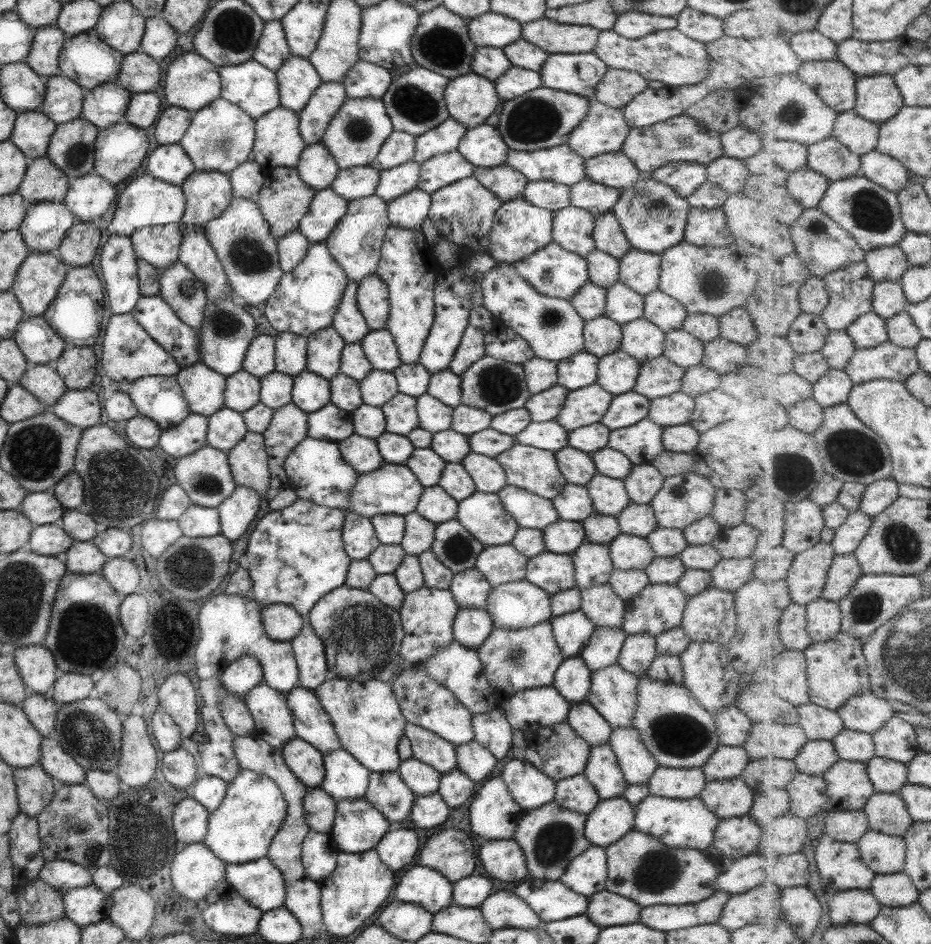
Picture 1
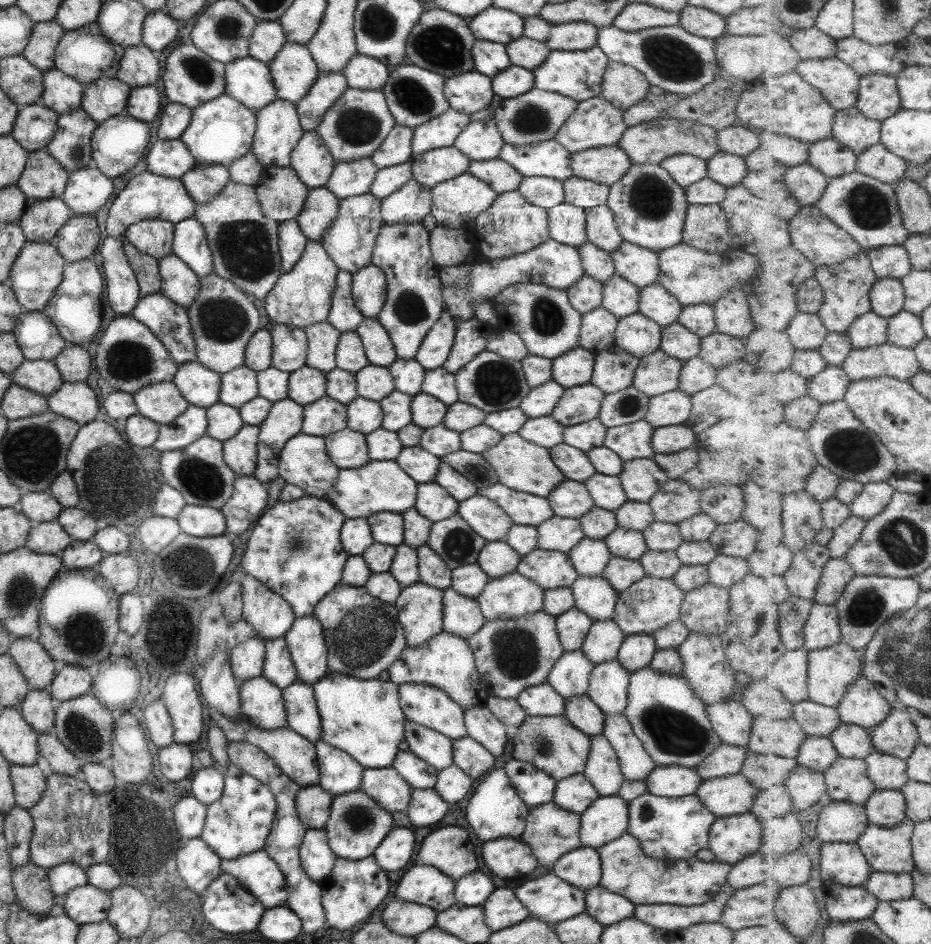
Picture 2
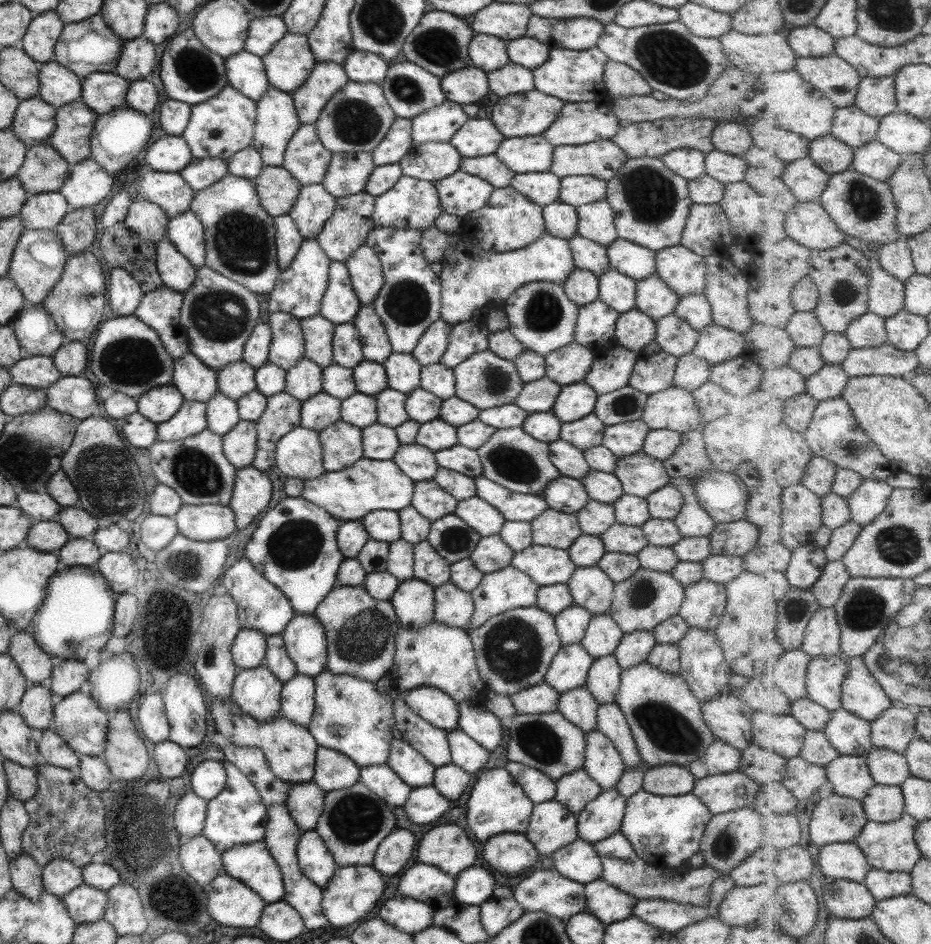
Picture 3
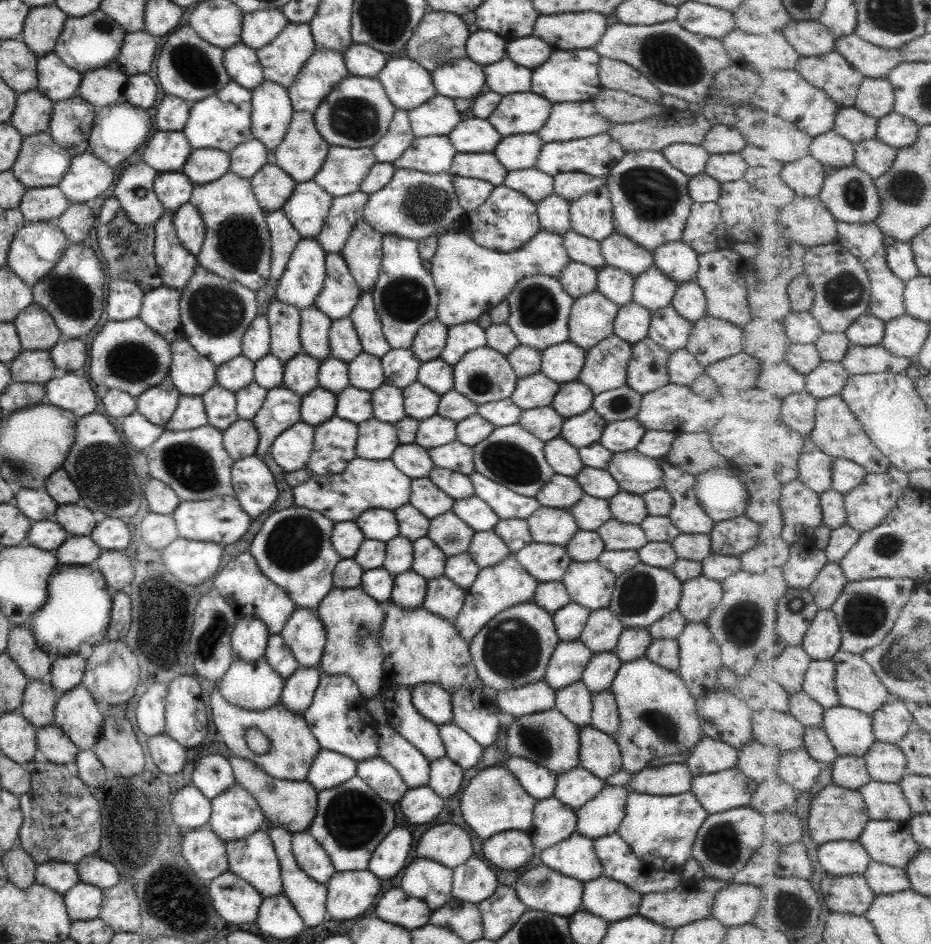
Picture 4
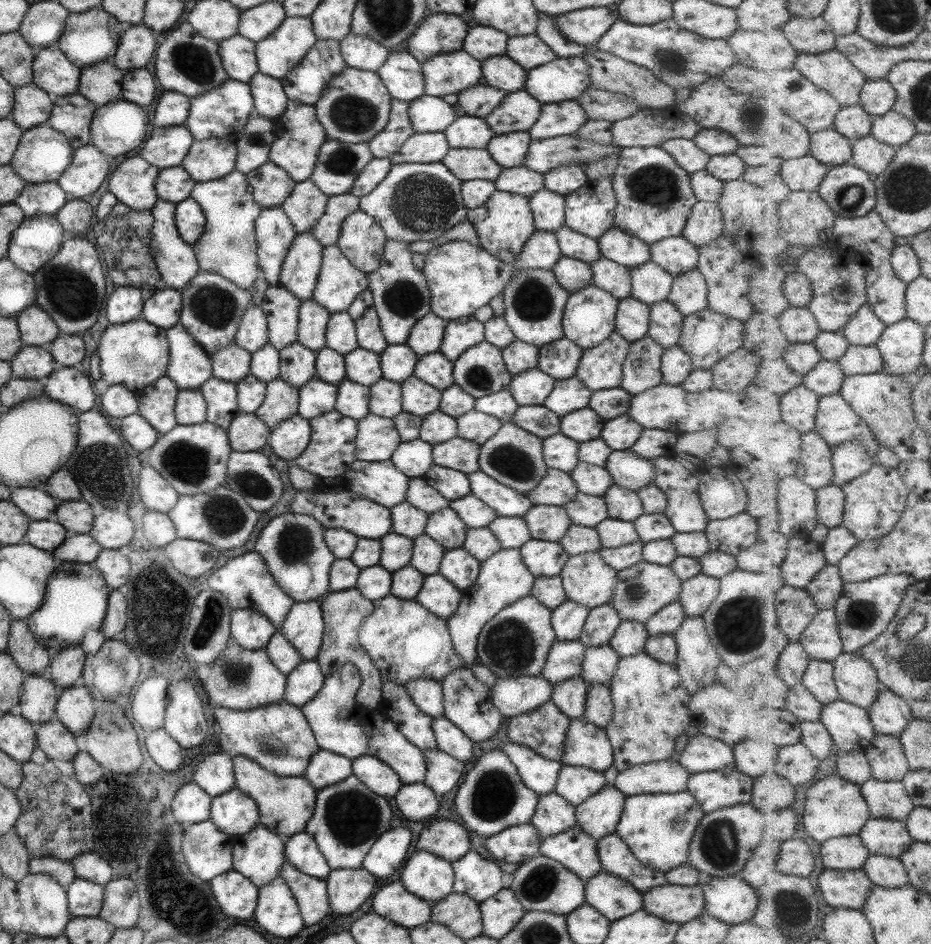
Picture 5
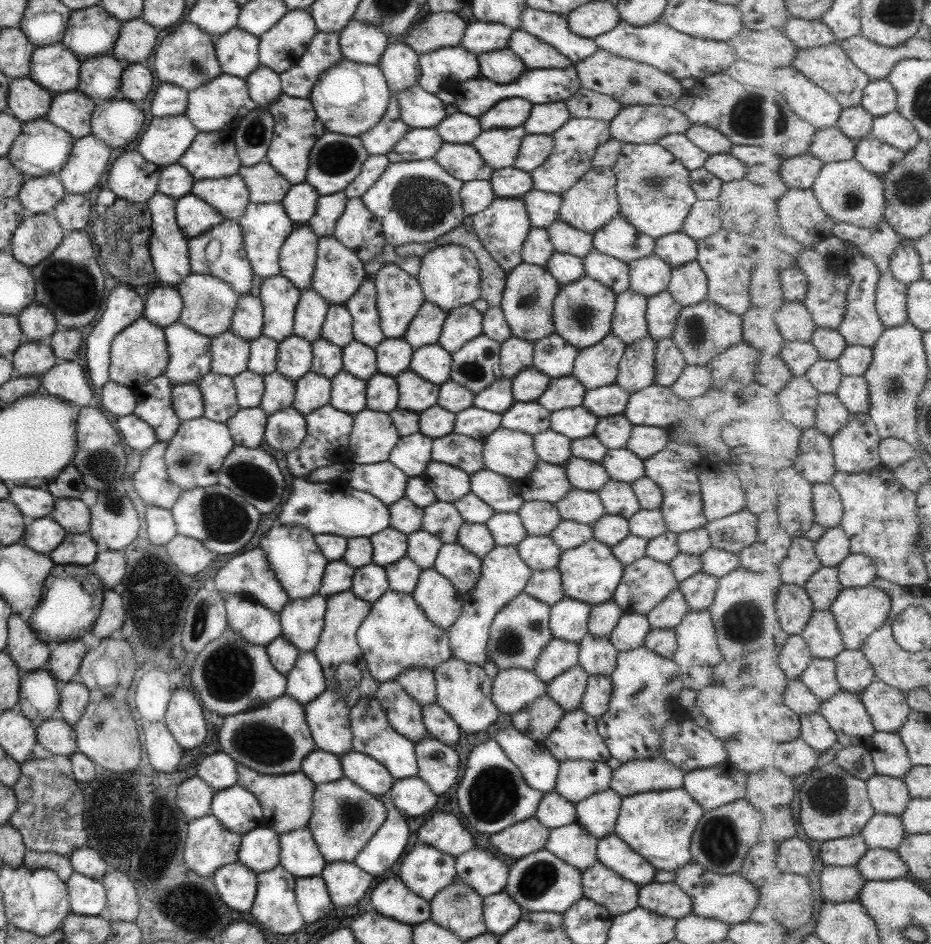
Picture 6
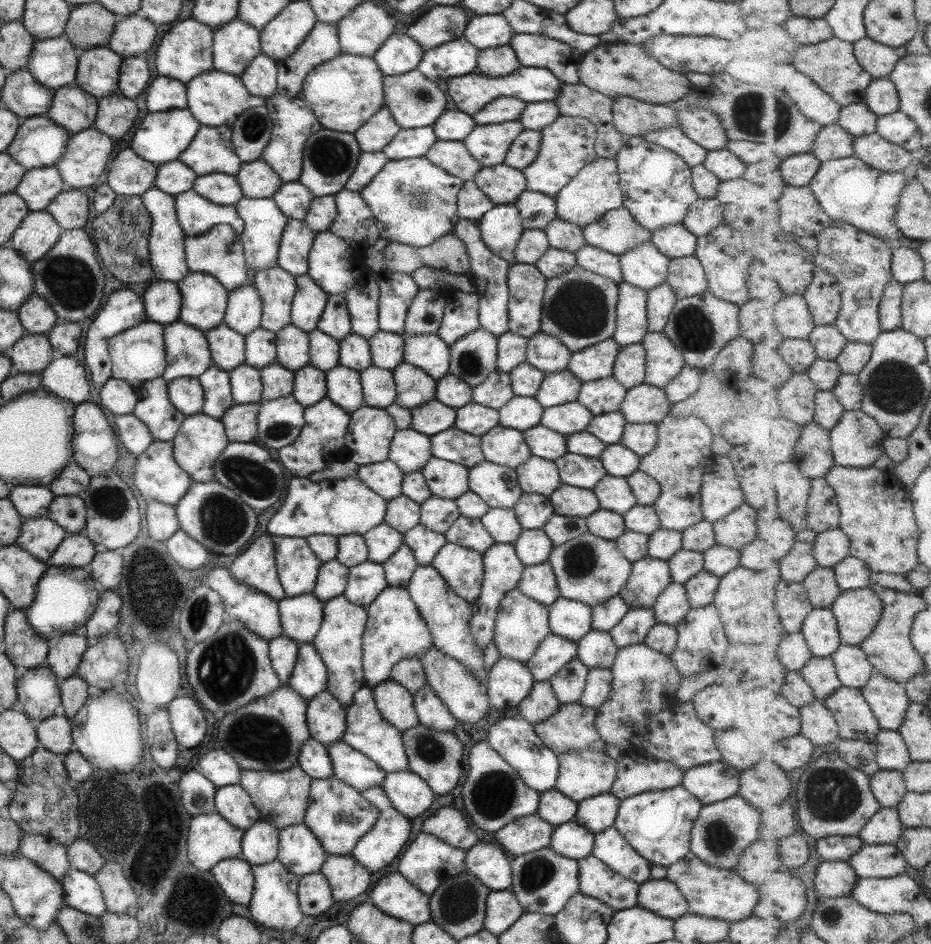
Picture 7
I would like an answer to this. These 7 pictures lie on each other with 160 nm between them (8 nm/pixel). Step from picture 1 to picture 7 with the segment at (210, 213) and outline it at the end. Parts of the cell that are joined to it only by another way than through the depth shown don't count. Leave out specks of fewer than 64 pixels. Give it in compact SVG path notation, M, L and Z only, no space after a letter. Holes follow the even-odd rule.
M200 125L178 160L196 176L212 173L235 176L242 163L234 154L231 137L232 129L227 125Z

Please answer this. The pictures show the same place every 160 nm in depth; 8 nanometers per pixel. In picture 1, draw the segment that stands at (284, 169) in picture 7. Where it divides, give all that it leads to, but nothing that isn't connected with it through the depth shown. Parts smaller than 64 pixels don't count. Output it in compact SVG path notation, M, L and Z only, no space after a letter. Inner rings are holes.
M321 144L306 146L295 168L300 180L315 191L329 188L340 170Z

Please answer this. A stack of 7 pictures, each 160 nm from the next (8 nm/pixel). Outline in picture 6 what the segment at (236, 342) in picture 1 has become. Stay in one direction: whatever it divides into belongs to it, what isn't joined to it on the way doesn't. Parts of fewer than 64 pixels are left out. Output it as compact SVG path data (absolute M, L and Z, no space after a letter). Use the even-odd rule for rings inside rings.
M191 273L183 278L175 288L182 300L179 323L207 337L217 336L230 330L238 294L231 290L227 282L211 275Z

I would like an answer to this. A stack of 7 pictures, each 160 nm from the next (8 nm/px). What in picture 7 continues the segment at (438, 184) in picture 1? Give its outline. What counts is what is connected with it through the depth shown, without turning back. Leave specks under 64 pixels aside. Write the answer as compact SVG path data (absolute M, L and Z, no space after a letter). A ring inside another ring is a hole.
M431 127L399 129L399 132L380 151L388 160L422 158L435 144L436 138Z

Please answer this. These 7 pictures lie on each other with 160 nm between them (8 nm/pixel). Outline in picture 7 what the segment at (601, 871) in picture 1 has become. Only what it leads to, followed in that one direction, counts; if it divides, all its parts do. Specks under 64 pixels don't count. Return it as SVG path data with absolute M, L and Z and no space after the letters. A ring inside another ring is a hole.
M573 820L554 827L549 848L565 858L577 861L591 855L593 843L594 833Z

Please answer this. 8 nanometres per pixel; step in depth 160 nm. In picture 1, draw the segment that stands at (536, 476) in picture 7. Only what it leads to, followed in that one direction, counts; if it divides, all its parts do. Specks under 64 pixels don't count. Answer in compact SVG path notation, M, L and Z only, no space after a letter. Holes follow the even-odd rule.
M567 483L550 501L561 520L581 523L594 511L584 485Z

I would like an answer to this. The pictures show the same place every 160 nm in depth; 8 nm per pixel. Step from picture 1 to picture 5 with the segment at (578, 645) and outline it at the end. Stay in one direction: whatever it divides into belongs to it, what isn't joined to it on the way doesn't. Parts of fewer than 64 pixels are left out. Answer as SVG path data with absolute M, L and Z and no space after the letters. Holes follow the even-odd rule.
M565 600L550 614L550 625L557 641L577 641L589 609Z

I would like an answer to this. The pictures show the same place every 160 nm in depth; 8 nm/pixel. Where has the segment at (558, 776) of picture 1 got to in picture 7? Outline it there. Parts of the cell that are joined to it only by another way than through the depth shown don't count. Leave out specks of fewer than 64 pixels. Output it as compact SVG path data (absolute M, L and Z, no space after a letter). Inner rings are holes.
M548 681L534 682L529 694L519 702L517 712L519 718L533 725L547 721L547 718L557 713L559 704Z

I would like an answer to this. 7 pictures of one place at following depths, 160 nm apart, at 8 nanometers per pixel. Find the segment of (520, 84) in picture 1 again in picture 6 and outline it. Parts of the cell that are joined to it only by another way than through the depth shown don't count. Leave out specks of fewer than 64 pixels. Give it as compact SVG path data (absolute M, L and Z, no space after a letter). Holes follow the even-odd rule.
M507 48L478 54L476 59L480 77L499 84L515 82L523 74L523 70L527 70Z

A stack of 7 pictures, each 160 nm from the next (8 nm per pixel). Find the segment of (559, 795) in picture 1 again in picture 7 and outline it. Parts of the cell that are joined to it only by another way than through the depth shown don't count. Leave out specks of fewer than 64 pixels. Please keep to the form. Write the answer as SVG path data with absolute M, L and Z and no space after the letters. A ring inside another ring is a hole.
M578 750L558 756L554 789L573 802L609 793L615 782L616 762L604 752Z

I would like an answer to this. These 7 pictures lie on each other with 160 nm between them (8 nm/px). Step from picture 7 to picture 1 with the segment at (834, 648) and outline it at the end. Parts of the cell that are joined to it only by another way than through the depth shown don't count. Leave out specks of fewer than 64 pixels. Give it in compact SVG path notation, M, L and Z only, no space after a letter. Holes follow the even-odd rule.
M822 596L806 605L808 631L814 644L837 638L842 630L840 604Z

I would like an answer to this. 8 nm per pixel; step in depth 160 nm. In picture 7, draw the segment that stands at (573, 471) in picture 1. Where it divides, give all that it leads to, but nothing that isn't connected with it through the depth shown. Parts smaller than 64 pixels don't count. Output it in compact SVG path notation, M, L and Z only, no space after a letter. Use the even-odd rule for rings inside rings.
M537 425L521 432L525 445L533 456L553 461L566 453L566 440L544 426Z

